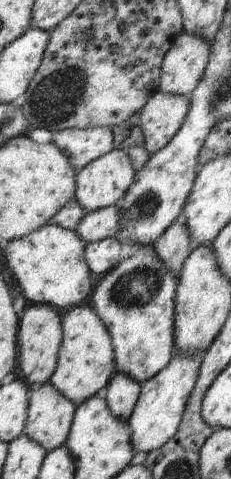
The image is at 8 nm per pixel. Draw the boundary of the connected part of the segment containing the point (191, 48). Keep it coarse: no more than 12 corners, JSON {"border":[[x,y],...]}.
{"border":[[179,34],[164,55],[158,92],[191,96],[211,47]]}

